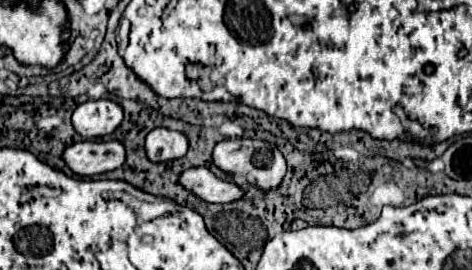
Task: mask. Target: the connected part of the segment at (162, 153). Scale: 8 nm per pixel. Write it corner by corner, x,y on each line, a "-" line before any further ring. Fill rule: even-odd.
164,127
152,129
146,137
146,153
152,163
166,163
184,157
188,151
188,139
180,131

